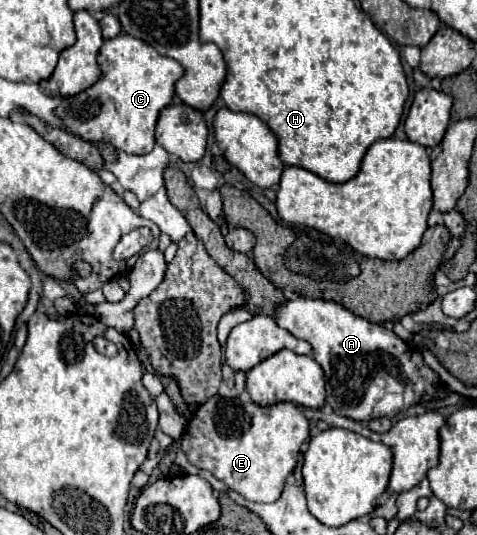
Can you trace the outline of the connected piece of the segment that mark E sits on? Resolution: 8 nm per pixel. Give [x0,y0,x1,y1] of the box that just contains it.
[182,395,310,503]

